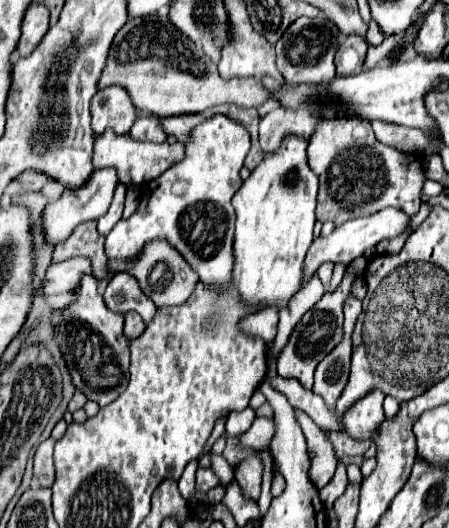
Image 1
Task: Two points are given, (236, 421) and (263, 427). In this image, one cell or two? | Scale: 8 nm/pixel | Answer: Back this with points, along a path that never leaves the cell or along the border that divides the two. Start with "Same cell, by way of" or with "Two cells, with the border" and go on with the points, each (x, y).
Two cells, with the border (238, 437), (240, 435), (244, 435), (245, 432), (249, 431), (249, 428), (251, 428), (251, 426), (253, 425), (253, 422), (255, 421), (256, 417)

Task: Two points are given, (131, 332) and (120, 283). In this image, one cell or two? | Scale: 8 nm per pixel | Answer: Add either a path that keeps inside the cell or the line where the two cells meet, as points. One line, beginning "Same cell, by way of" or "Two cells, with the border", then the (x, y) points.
Two cells, with the border (124, 315), (127, 314), (127, 312), (137, 312), (137, 314), (139, 314), (139, 316), (141, 316), (141, 318), (143, 318), (143, 320), (146, 323)

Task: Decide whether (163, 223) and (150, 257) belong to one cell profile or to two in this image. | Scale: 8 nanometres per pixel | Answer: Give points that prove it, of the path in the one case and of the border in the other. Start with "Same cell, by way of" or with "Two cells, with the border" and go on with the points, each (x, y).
Two cells, with the border (123, 260), (134, 260), (140, 255), (143, 246), (147, 242), (157, 238), (168, 240), (169, 244), (181, 253), (181, 256)

